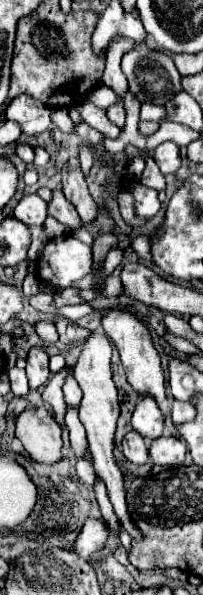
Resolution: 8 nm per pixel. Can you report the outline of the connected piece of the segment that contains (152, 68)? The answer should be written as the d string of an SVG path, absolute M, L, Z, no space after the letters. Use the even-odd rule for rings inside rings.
M147 41L133 43L133 49L125 53L121 61L121 69L127 77L129 91L139 99L139 103L153 103L157 95L163 95L163 103L181 91L181 75L173 63L173 59L157 49L153 49Z

